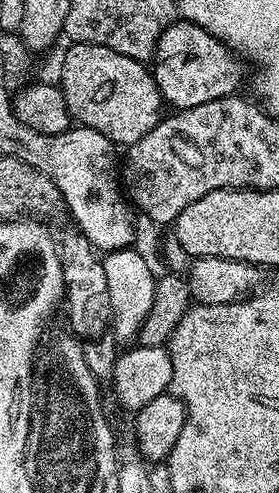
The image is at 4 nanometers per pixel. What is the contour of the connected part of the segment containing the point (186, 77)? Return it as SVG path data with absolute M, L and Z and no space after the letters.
M179 18L170 23L164 33L160 33L152 60L152 74L163 100L169 106L171 103L171 108L181 109L235 94L242 83L241 66L239 56L212 37L212 33Z

